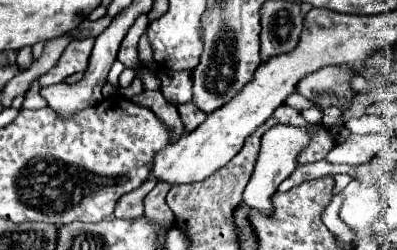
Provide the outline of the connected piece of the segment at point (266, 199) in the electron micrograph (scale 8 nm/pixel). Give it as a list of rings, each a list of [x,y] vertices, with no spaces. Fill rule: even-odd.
[[[275,125],[275,127],[271,127],[263,135],[263,139],[261,139],[261,153],[259,153],[255,171],[251,175],[251,181],[245,187],[245,193],[243,193],[243,199],[245,199],[245,203],[251,209],[259,211],[261,215],[273,215],[271,197],[277,191],[279,183],[285,181],[293,173],[297,155],[309,143],[309,137],[311,137],[311,133],[307,129],[297,129],[297,127],[291,127],[291,125]]]

